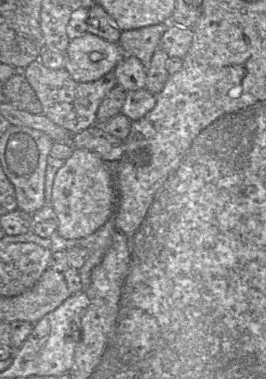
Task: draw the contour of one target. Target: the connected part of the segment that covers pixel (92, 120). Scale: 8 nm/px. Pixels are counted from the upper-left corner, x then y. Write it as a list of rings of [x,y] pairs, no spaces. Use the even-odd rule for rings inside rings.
[[[34,60],[21,72],[36,93],[42,105],[42,114],[72,135],[96,124],[97,111],[101,102],[117,85],[114,70],[94,82],[77,82],[65,68],[50,69],[40,60]]]

